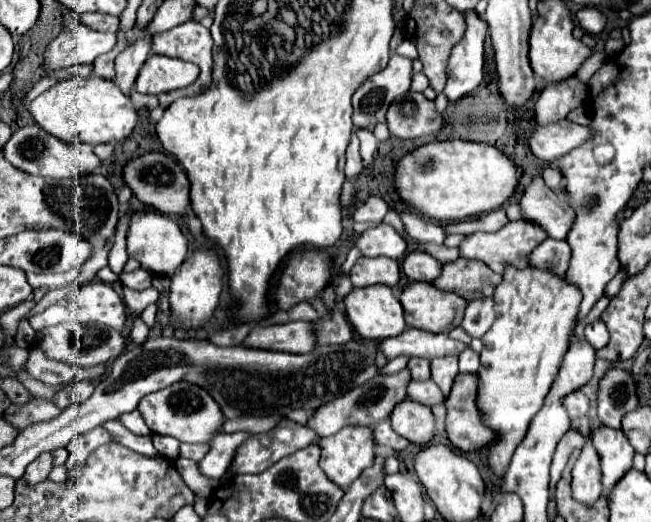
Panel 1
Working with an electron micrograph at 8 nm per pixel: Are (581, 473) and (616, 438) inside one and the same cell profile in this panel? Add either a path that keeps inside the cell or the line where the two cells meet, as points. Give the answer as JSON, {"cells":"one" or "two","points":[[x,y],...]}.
{"cells":"two","points":[[590,441],[591,443],[593,443],[593,447],[597,450],[597,455],[599,455],[601,466],[601,483],[603,486],[604,494]]}

